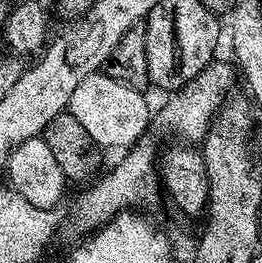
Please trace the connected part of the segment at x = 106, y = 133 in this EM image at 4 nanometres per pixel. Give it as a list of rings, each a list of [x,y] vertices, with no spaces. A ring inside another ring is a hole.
[[[100,71],[81,79],[77,83],[77,91],[73,91],[73,99],[69,111],[89,131],[92,142],[107,149],[126,150],[137,141],[144,140],[143,133],[153,121],[153,109],[147,106],[144,90],[134,89],[117,79],[113,79],[106,71]]]

